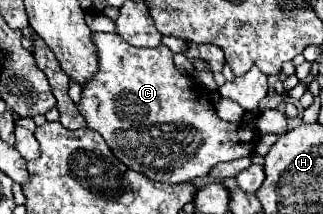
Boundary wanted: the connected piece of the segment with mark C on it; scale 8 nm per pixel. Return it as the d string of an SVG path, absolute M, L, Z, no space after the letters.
M93 33L91 39L97 47L99 71L87 83L83 83L83 93L77 109L85 117L87 127L97 131L105 139L105 143L121 159L121 163L147 175L149 179L161 183L193 181L197 177L205 177L209 169L221 161L249 157L255 141L261 135L287 133L287 117L277 109L261 111L257 115L257 125L253 127L247 125L245 121L239 121L239 125L223 121L217 115L205 87L199 83L195 85L191 77L175 69L173 51L169 51L165 45L159 45L155 49L131 47L117 33Z

